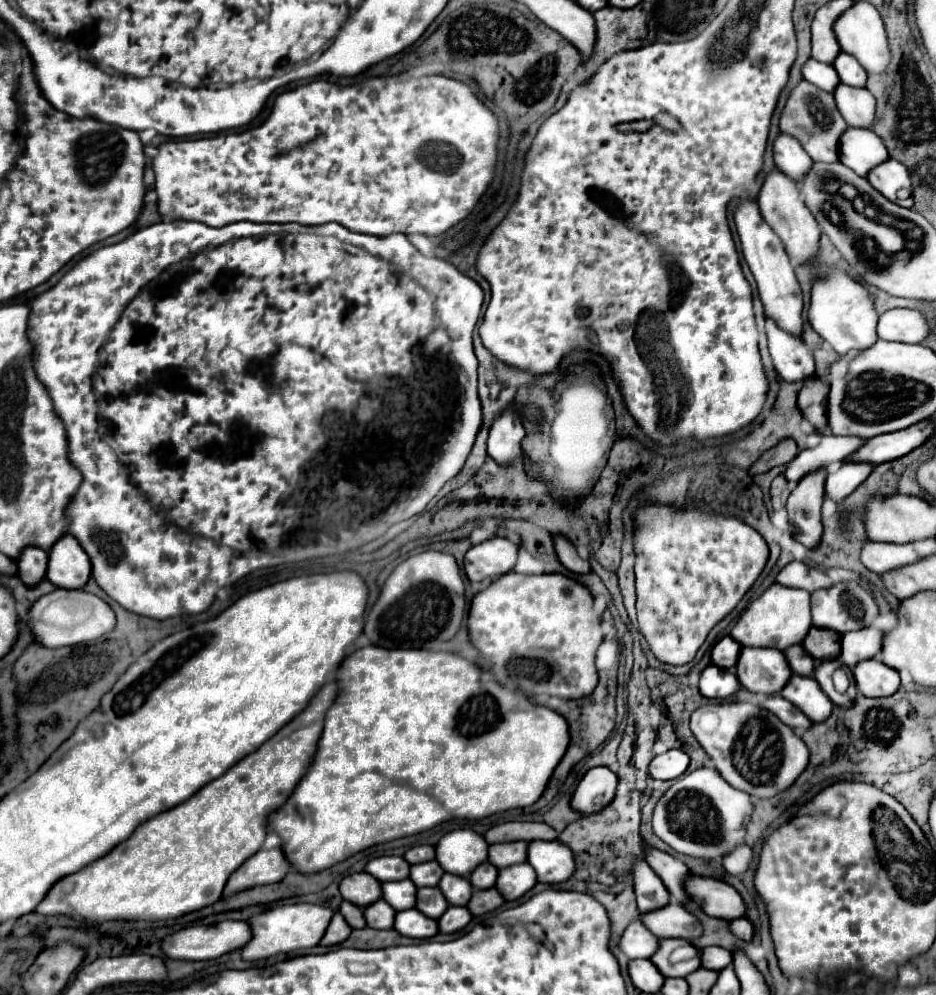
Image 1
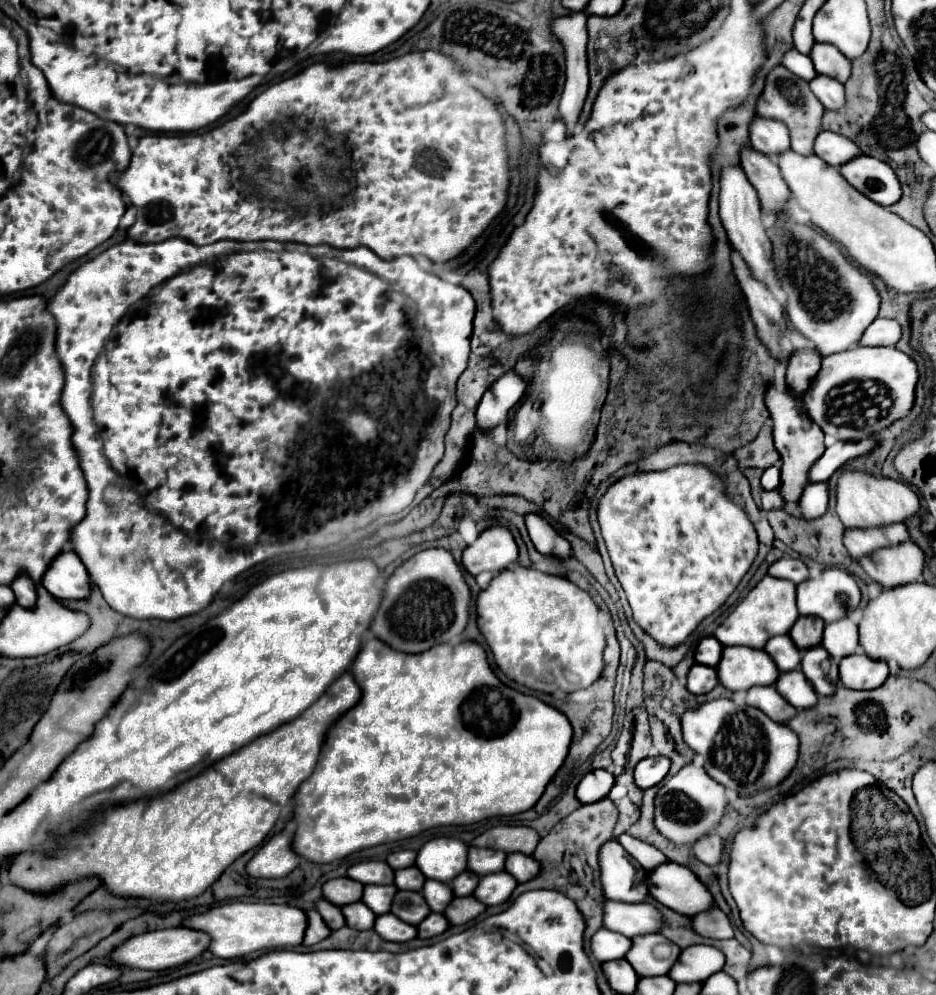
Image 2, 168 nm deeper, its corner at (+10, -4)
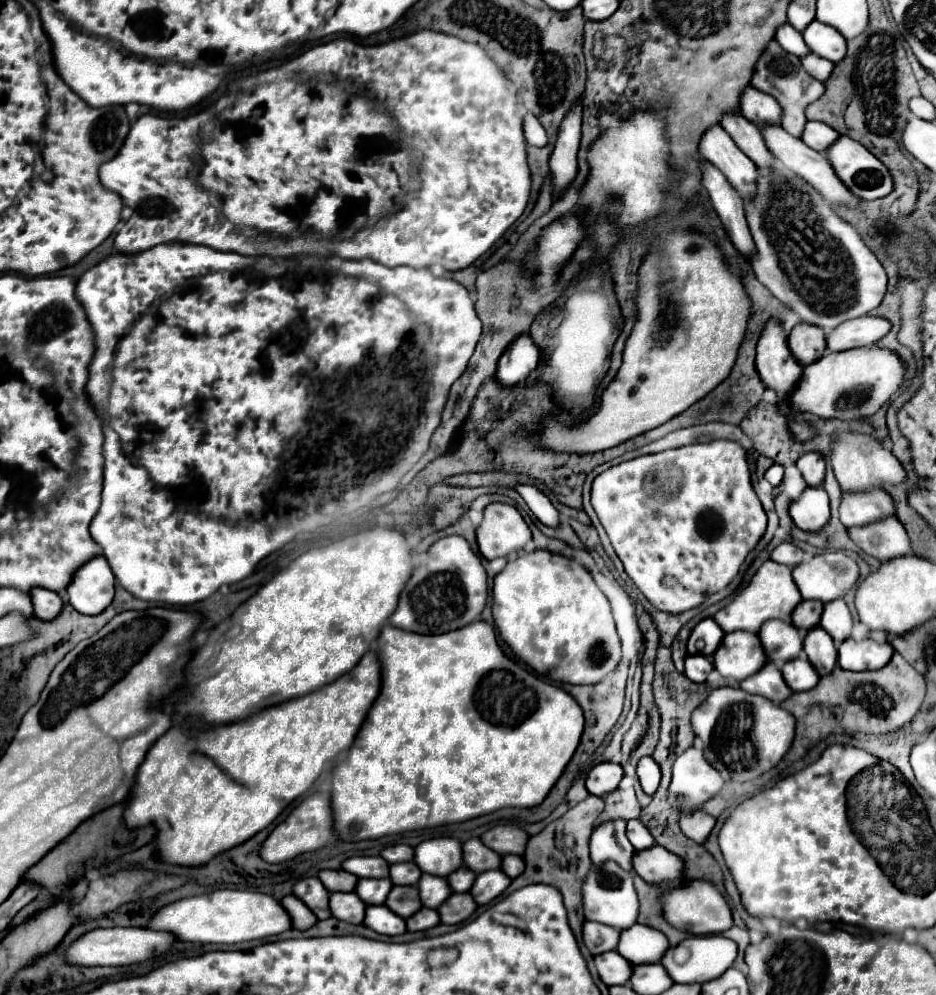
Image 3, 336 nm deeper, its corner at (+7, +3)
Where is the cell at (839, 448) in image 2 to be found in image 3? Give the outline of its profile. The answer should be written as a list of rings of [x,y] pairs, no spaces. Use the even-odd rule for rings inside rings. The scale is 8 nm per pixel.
[[[811,451],[811,453],[805,453],[799,457],[797,461],[797,467],[803,475],[803,479],[807,481],[809,487],[817,487],[823,477],[825,477],[825,461],[823,461],[823,455]]]

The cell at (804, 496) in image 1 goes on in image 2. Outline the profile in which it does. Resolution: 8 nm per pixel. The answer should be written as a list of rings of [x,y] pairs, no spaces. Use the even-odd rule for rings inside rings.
[[[774,386],[766,392],[766,406],[770,410],[772,422],[774,422],[774,444],[782,458],[782,484],[778,488],[784,502],[798,504],[800,496],[808,484],[808,472],[810,466],[822,456],[824,452],[824,434],[822,430],[806,416],[806,408],[798,396],[792,396],[792,392],[786,388],[784,392],[776,390]]]

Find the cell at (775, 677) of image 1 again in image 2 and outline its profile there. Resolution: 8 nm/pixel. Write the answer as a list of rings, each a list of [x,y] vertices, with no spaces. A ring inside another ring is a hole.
[[[746,646],[724,648],[716,672],[720,684],[732,692],[750,690],[752,686],[772,686],[780,676],[774,660],[764,650]]]

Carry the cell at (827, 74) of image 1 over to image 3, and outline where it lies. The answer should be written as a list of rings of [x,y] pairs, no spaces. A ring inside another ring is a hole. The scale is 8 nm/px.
[[[789,23],[781,25],[781,29],[777,29],[775,39],[779,41],[779,45],[785,51],[789,51],[789,53],[793,53],[797,57],[803,57],[805,53],[809,53],[809,49],[807,49],[807,45],[803,41],[803,35],[797,29],[793,29]]]

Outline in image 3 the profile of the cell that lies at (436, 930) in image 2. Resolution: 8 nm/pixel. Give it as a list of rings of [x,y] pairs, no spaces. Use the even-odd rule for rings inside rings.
[[[423,907],[413,917],[407,917],[405,923],[407,923],[407,931],[425,931],[425,929],[435,927],[439,923],[439,917],[433,909]]]

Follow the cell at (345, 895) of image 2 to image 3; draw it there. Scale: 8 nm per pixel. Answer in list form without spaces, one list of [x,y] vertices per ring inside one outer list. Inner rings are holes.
[[[323,869],[319,871],[319,879],[325,885],[327,891],[335,893],[335,891],[353,891],[357,885],[357,877],[353,877],[353,873],[347,873],[343,869]]]

